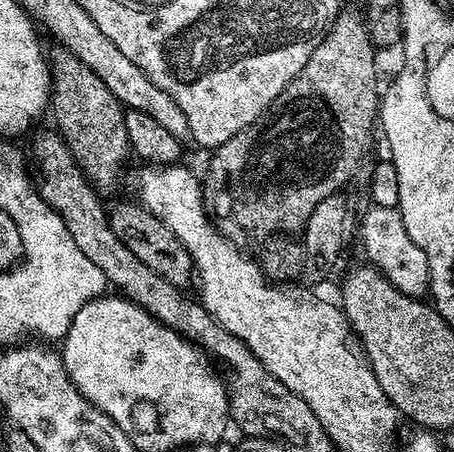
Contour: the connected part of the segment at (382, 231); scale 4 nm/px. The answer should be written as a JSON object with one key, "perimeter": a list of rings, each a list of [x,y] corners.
{"perimeter":[[[367,207],[365,217],[359,220],[359,240],[365,247],[365,256],[370,265],[382,272],[403,294],[424,297],[429,290],[429,267],[427,256],[415,242],[411,242],[411,234],[407,234],[407,226],[403,226],[403,218],[396,208]]]}

